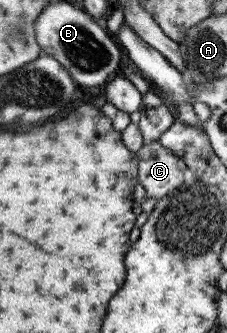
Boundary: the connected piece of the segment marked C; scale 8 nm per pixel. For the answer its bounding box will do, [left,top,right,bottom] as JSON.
[136,142,186,199]

